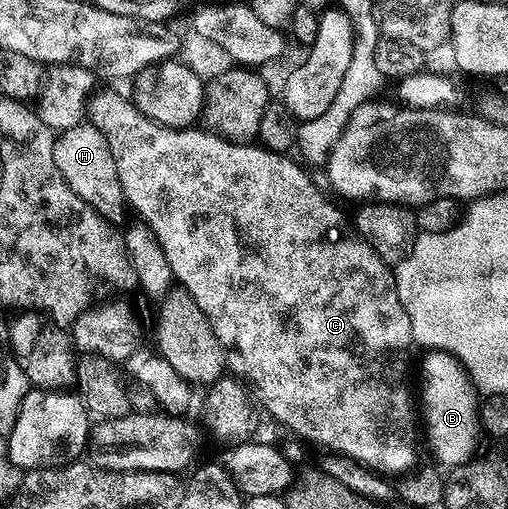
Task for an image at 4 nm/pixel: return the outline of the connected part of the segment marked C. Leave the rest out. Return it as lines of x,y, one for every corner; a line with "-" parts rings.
99,88
90,97
88,121
100,130
104,139
108,139
108,147
112,147
116,175
120,175
127,206
133,212
135,209
137,216
148,227
152,227
156,239
160,239
160,247
164,247
164,259
168,259
174,281
187,289
196,303
200,303
200,311
204,311
208,323
212,323
212,331
226,350
229,372
243,382
251,381
258,388
267,411
304,440
324,445
331,449
331,454
350,457
382,475
400,473
410,468
414,463
416,405
410,402
410,381
406,378
410,357
402,352
414,341
412,323
400,303
391,266
383,257
376,255
374,248
365,239
358,236
348,224
348,217
318,190
317,183
296,162
289,161
289,156
274,153
271,149
263,149
254,143
225,141
223,137
202,127
169,129
157,125
135,107
129,96
121,97
114,89

